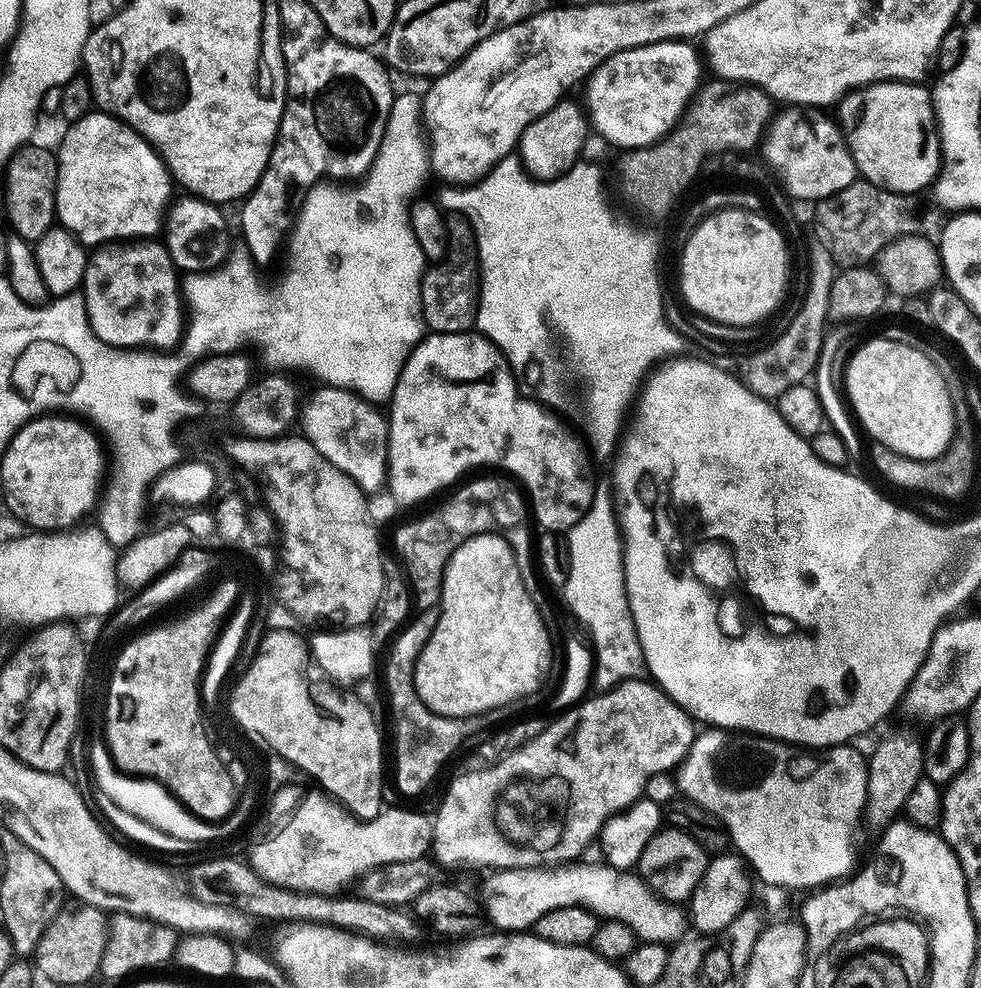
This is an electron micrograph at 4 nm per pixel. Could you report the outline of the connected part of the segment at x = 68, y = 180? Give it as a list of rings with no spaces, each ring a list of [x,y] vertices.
[[[99,110],[81,116],[69,128],[72,129],[58,147],[56,161],[57,221],[85,246],[155,237],[161,231],[166,209],[174,196],[174,181],[156,149],[124,121]]]

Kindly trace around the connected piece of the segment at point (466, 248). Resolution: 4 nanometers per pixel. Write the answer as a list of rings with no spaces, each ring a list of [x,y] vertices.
[[[449,211],[446,219],[448,221],[448,253],[443,260],[433,263],[425,271],[424,280],[420,284],[420,301],[424,323],[429,329],[454,334],[467,332],[476,323],[476,311],[480,305],[480,251],[476,249],[476,232],[463,212]]]

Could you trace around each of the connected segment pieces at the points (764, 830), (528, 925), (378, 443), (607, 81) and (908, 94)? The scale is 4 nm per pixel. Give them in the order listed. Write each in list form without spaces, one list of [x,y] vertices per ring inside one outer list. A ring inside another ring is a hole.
[[[709,727],[697,735],[687,756],[684,757],[684,763],[679,765],[678,788],[687,799],[693,800],[698,806],[706,809],[711,816],[723,824],[724,829],[728,831],[729,841],[736,844],[735,851],[743,856],[750,865],[751,871],[764,879],[765,885],[782,887],[787,890],[793,888],[808,888],[807,890],[816,890],[821,886],[827,885],[835,878],[839,872],[844,872],[852,864],[852,831],[856,828],[856,823],[861,823],[865,815],[865,805],[868,802],[868,765],[866,763],[865,753],[860,753],[858,749],[852,748],[851,743],[833,744],[831,748],[821,748],[813,750],[805,748],[799,744],[787,744],[784,740],[774,740],[771,736],[758,736],[751,732],[743,730],[729,730],[727,728]]]
[[[565,862],[559,866],[545,866],[543,868],[506,868],[491,873],[489,880],[484,884],[484,898],[482,908],[487,919],[492,919],[493,929],[503,930],[505,933],[524,932],[531,929],[546,914],[555,908],[574,906],[586,908],[589,912],[596,913],[597,917],[604,920],[617,920],[630,926],[636,932],[641,941],[650,944],[662,944],[665,946],[675,945],[685,939],[689,931],[690,920],[679,903],[664,900],[663,897],[652,890],[646,881],[632,870],[621,870],[612,867],[607,862],[600,864],[580,864],[584,862]]]
[[[320,386],[317,392],[308,396],[308,401],[303,401],[298,412],[298,428],[304,439],[308,440],[322,458],[326,458],[338,470],[342,470],[365,494],[373,494],[385,487],[386,473],[388,471],[388,422],[383,415],[375,412],[373,405],[346,388]]]
[[[663,40],[615,52],[603,60],[588,77],[583,100],[595,135],[620,144],[642,144],[648,140],[656,142],[671,132],[702,83],[701,53],[688,44],[691,43]]]
[[[890,80],[881,82],[879,84],[866,84],[862,88],[855,89],[848,93],[839,101],[838,109],[840,108],[840,116],[838,115],[838,123],[841,132],[844,133],[844,140],[848,144],[850,154],[856,163],[857,173],[863,179],[870,181],[871,184],[877,184],[883,188],[889,188],[895,192],[902,192],[905,194],[917,194],[924,187],[931,185],[935,181],[937,174],[940,173],[940,133],[936,131],[936,112],[932,108],[932,94],[931,91],[920,82],[901,82],[898,80]]]

